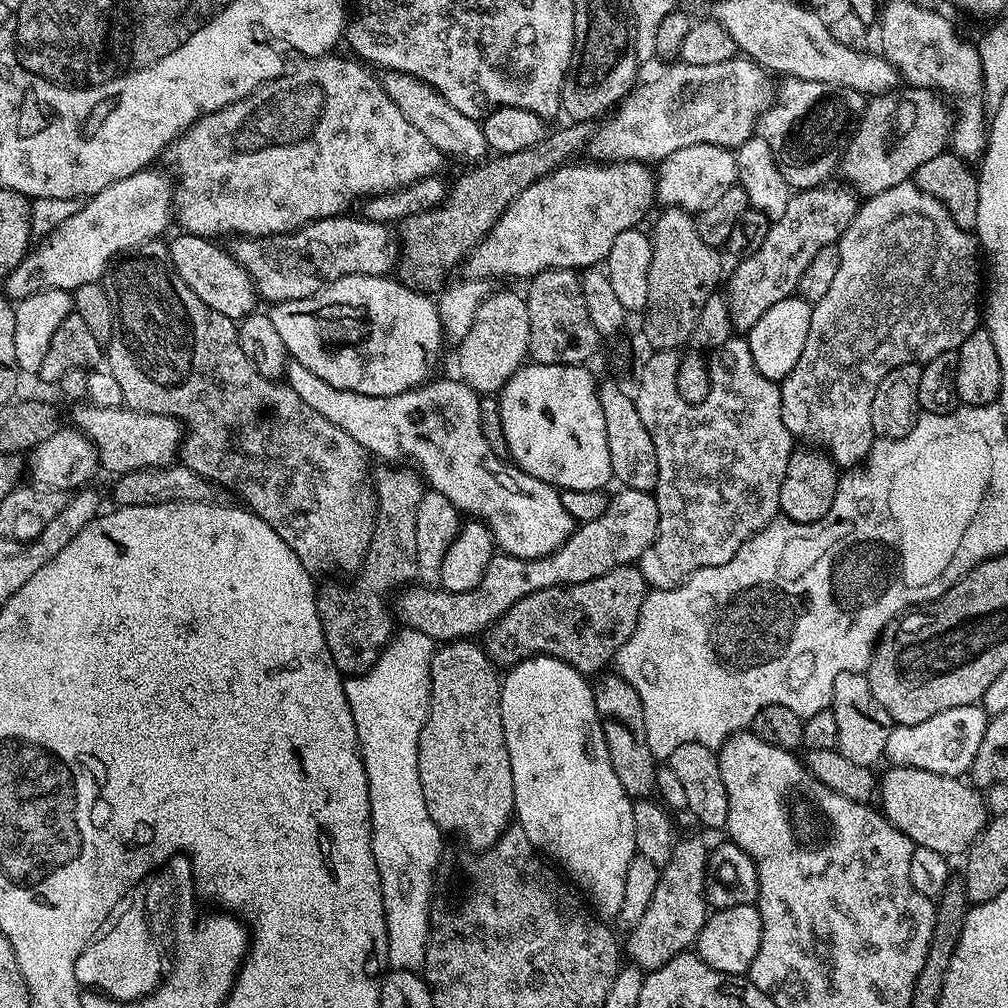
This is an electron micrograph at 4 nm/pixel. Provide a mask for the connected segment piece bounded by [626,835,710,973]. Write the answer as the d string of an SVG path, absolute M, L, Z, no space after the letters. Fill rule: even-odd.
M681 835L674 846L674 854L670 854L670 862L661 868L658 886L654 886L654 894L650 898L650 906L646 906L646 914L642 914L642 922L627 933L627 959L629 956L632 959L629 961L645 973L660 968L670 962L670 958L689 951L695 945L696 935L710 915L704 899L709 851L709 845L704 845L702 837Z

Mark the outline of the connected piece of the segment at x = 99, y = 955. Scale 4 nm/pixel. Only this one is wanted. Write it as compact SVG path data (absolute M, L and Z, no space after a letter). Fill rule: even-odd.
M132 908L128 916L116 926L112 936L105 936L96 948L79 958L79 977L85 988L99 991L105 996L120 1001L140 1000L149 996L160 986L156 981L156 960L166 960L166 948L161 940L148 948L148 940L144 940L144 920L140 920L140 912Z

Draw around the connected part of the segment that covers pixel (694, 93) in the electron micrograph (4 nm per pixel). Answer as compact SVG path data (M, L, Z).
M751 58L727 60L714 66L672 62L665 68L668 69L657 80L633 87L614 114L603 121L605 124L593 131L586 149L593 161L659 162L674 154L674 150L699 144L738 149L757 131L760 115L774 99L773 77Z

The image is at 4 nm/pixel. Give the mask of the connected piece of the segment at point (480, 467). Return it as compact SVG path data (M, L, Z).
M292 362L286 369L288 387L294 390L294 394L298 394L298 398L302 398L302 402L306 402L306 406L318 410L322 418L330 418L334 426L346 430L346 434L350 434L354 442L363 446L365 452L375 459L377 456L384 460L380 462L410 462L431 491L443 494L461 513L469 512L472 515L469 517L479 518L487 524L495 547L501 553L533 560L558 551L572 537L574 531L574 521L570 514L566 514L566 506L562 506L560 492L552 485L526 474L508 460L500 460L494 450L490 450L490 442L486 442L486 434L482 434L480 396L471 386L459 378L436 379L431 379L411 392L393 396L367 396L354 390L338 390L330 386L330 382L322 382L318 374L306 370L306 366L301 364Z

